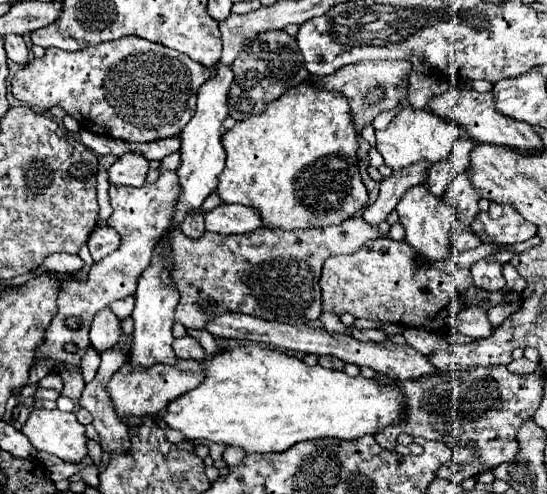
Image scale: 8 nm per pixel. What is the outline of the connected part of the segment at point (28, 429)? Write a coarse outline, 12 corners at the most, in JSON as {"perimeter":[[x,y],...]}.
{"perimeter":[[33,408],[21,432],[37,450],[81,464],[73,412]]}

